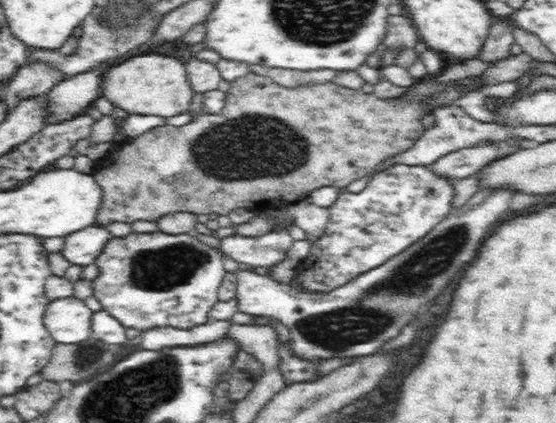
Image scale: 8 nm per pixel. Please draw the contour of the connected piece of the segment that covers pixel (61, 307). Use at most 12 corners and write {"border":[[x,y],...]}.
{"border":[[59,298],[46,308],[46,329],[57,343],[92,337],[83,300]]}

